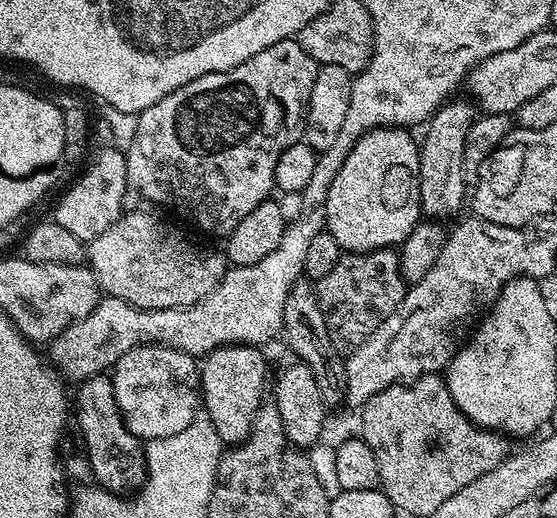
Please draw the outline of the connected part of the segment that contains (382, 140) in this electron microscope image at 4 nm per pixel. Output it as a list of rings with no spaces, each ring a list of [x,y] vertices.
[[[400,125],[377,127],[368,131],[354,145],[350,157],[338,169],[338,177],[330,185],[326,201],[324,222],[328,234],[338,241],[341,252],[380,251],[383,247],[399,248],[410,237],[416,224],[421,222],[422,212],[419,199],[420,148],[412,140],[411,130]]]

